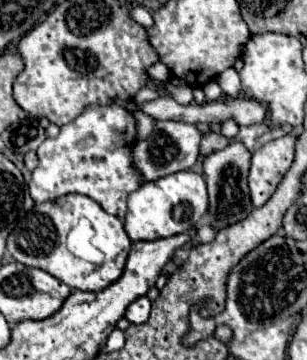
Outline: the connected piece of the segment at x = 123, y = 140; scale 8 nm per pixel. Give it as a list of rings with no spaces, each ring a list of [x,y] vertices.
[[[122,103],[88,105],[74,121],[60,127],[56,137],[48,137],[38,149],[38,167],[32,171],[30,195],[36,203],[54,201],[62,195],[80,193],[94,199],[106,213],[124,221],[126,201],[144,177],[132,165],[132,145],[136,143],[136,119]]]

